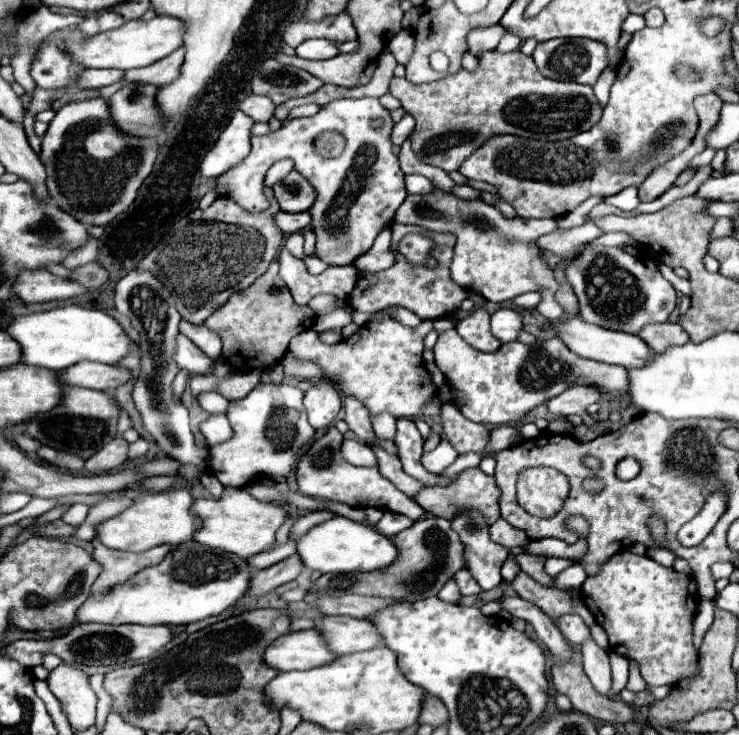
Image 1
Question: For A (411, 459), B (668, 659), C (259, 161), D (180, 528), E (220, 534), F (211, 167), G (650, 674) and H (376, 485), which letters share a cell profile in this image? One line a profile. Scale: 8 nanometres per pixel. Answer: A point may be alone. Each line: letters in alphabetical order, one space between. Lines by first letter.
A
B G
C
D
E
F
H

